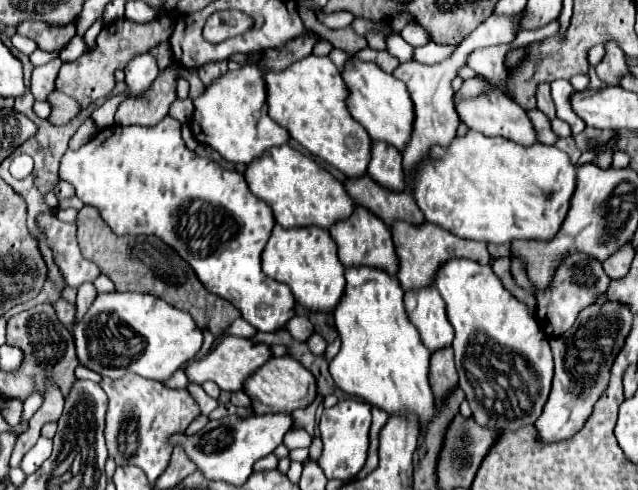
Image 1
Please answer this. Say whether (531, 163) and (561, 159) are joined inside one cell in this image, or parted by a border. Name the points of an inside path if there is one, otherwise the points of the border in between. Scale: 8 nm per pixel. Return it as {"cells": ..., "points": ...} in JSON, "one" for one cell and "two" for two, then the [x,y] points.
{"cells":"one","points":[[546,169]]}

